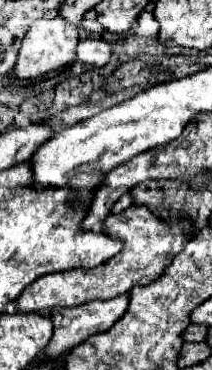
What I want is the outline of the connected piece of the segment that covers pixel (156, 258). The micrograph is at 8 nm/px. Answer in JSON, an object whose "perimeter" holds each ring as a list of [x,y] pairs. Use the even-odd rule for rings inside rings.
{"perimeter":[[[133,205],[119,215],[109,215],[103,221],[103,229],[105,233],[109,233],[109,237],[125,241],[121,253],[105,261],[101,267],[69,269],[39,277],[17,299],[19,311],[31,313],[31,311],[49,311],[53,307],[77,307],[95,299],[119,297],[123,293],[129,293],[135,285],[149,285],[165,273],[165,269],[173,263],[177,253],[185,249],[185,245],[189,243],[189,239],[193,239],[195,233],[193,223],[189,219],[183,217],[177,225],[171,225],[153,211],[149,211],[149,207],[145,205]]]}

